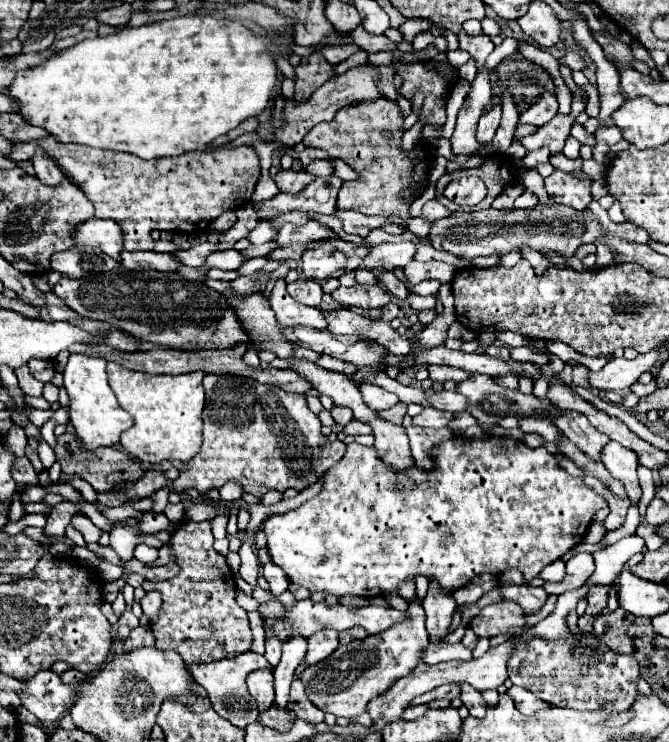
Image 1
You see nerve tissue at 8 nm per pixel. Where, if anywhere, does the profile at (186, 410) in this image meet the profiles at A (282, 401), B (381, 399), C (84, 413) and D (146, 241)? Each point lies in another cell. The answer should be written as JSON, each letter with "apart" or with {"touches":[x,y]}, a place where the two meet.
{"A":{"touches":[202,419]},"B":"apart","C":{"touches":[119,404]},"D":"apart"}

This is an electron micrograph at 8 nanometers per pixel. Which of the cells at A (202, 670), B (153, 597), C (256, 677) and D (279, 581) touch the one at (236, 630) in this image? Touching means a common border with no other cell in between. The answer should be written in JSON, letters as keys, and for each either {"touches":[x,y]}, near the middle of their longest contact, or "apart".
{"A":{"touches":[218,659]},"B":{"touches":[161,602]},"C":"apart","D":"apart"}

